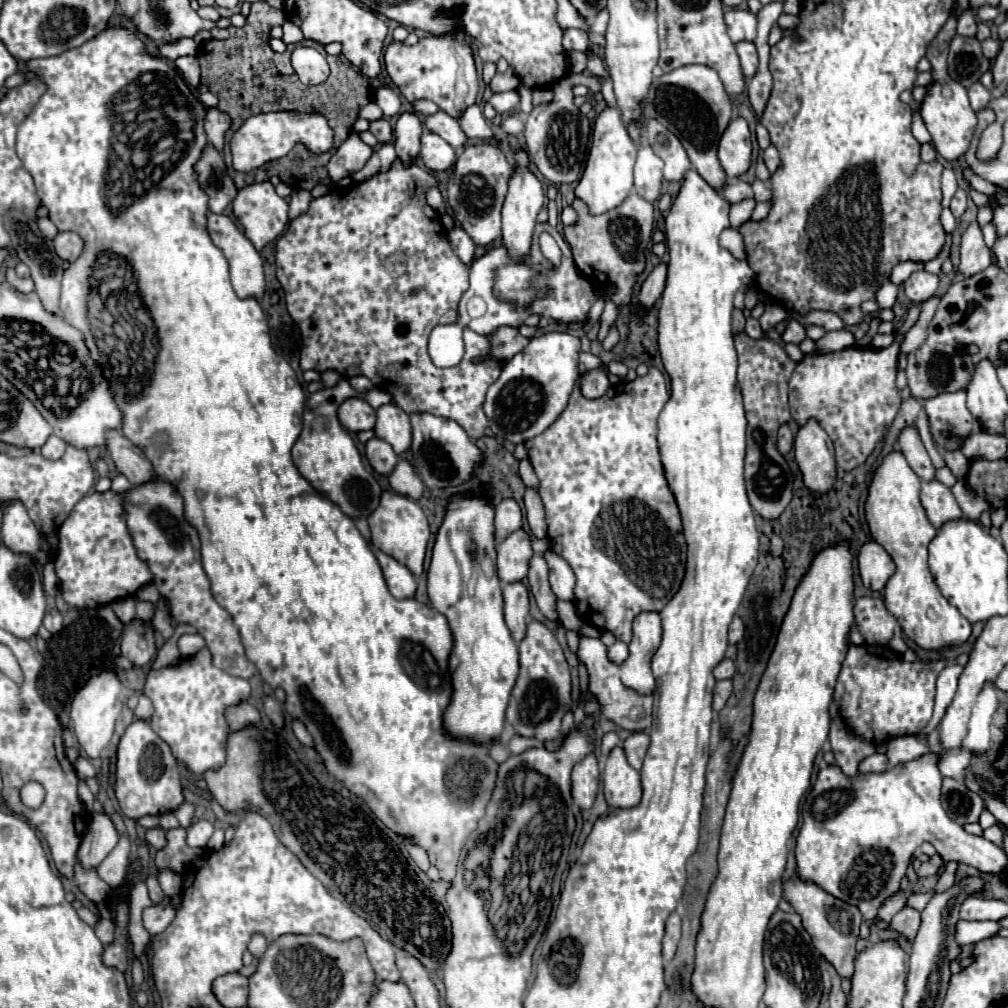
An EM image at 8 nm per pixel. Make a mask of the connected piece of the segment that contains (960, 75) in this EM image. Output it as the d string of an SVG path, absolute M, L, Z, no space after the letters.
M956 35L950 43L948 53L948 75L964 87L974 85L980 75L984 75L990 67L990 61L982 55L980 41L976 37L964 39Z

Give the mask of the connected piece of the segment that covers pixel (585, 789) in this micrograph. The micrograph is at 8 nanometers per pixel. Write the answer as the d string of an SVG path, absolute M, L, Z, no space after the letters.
M594 753L586 755L572 769L572 799L580 809L590 809L598 791L600 769Z

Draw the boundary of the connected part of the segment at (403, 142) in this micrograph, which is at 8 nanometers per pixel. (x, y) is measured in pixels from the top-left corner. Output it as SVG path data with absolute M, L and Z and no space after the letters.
M406 111L398 117L394 127L394 145L396 153L404 163L412 163L420 153L420 135L422 135L422 121L418 113Z

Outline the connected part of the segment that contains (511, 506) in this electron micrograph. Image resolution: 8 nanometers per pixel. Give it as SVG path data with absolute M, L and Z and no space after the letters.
M514 499L500 501L496 509L496 541L504 541L512 531L522 527L522 509Z

